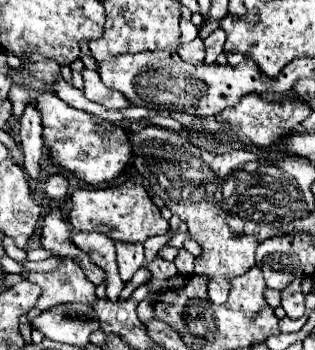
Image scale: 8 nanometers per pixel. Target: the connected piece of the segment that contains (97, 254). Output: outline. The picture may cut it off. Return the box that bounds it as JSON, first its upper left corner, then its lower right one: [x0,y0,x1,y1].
[70,232,124,302]

